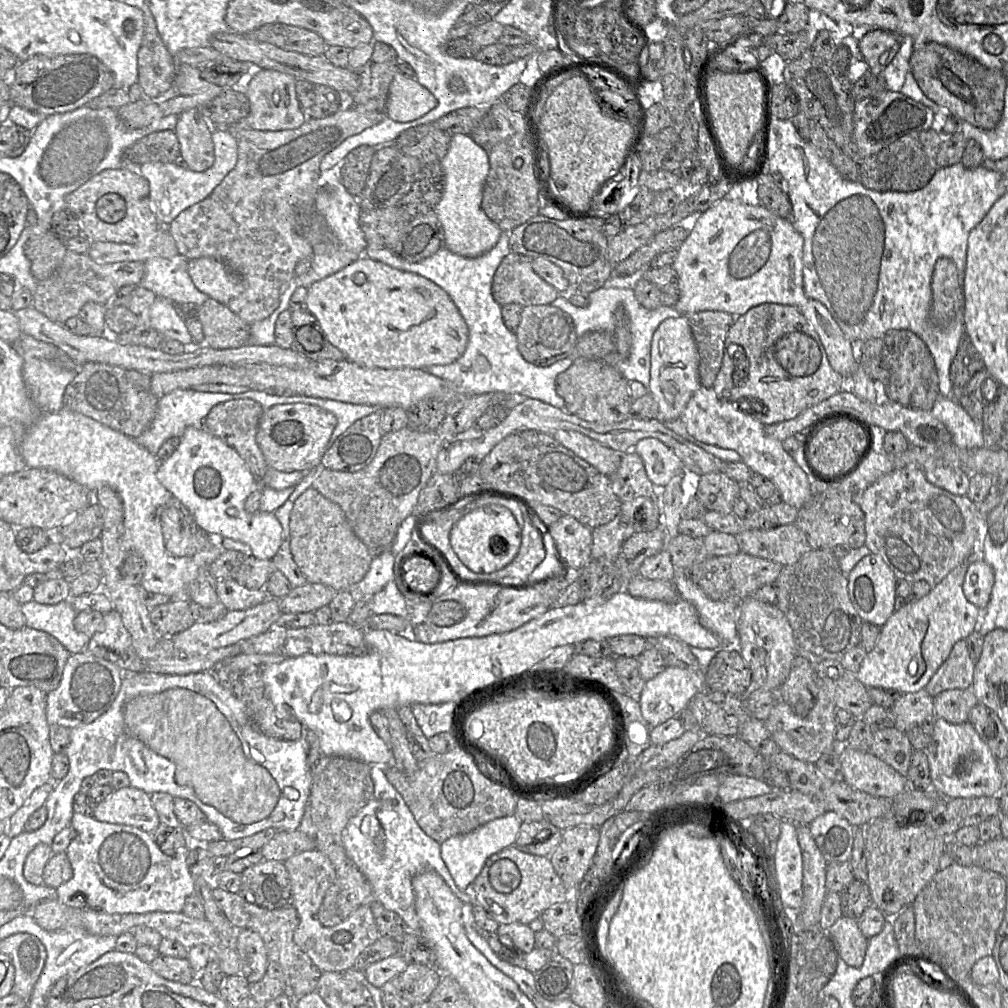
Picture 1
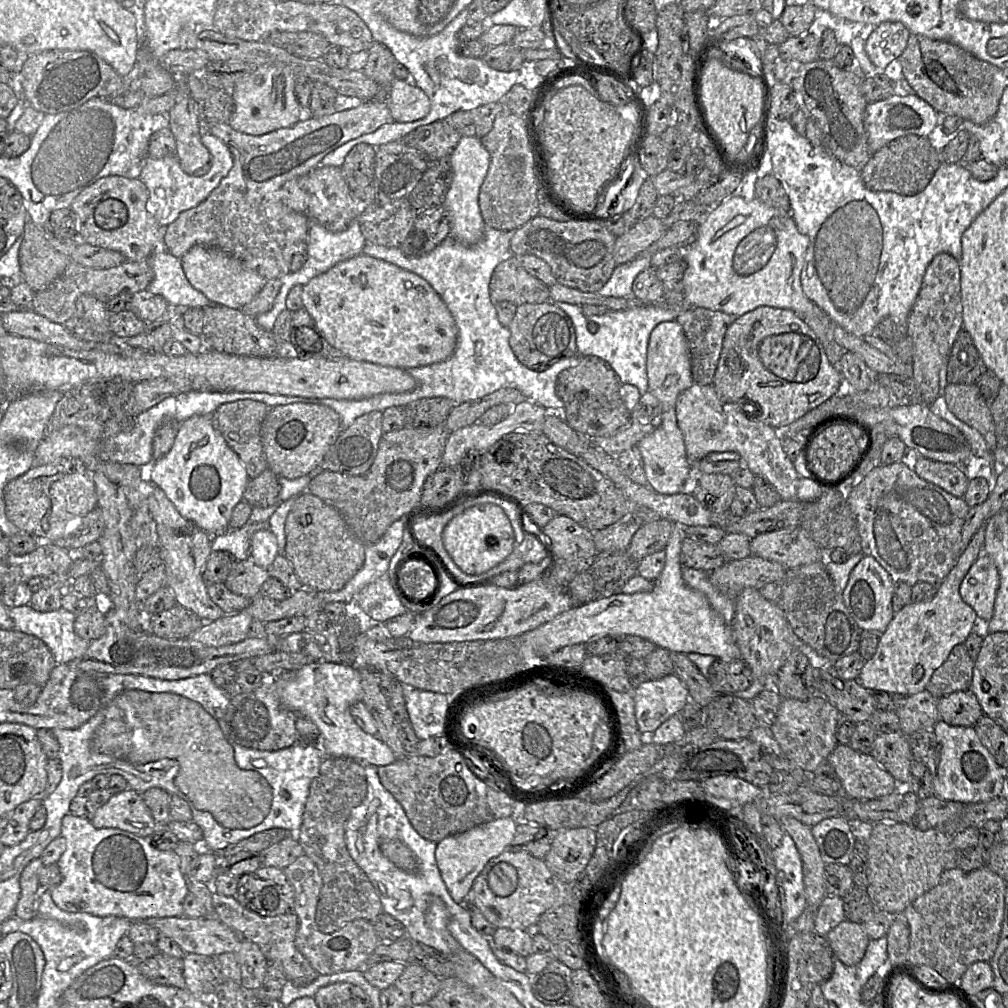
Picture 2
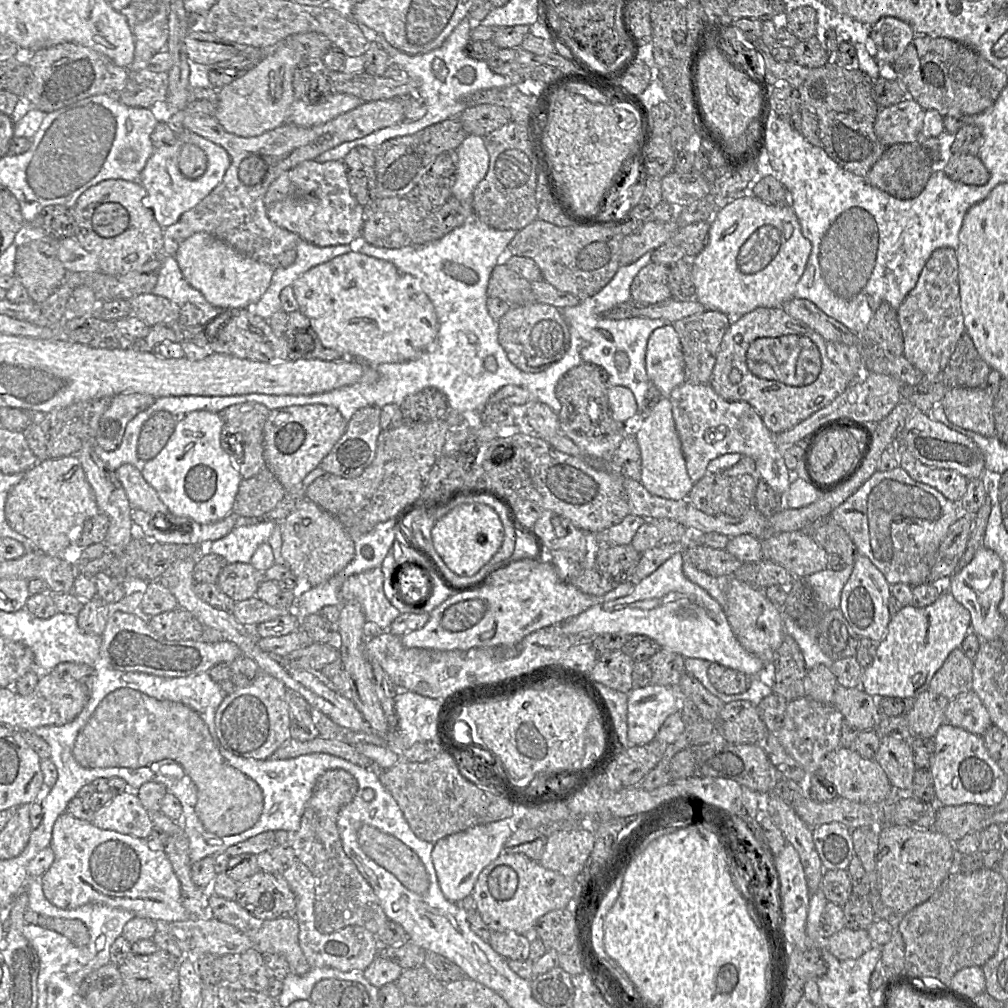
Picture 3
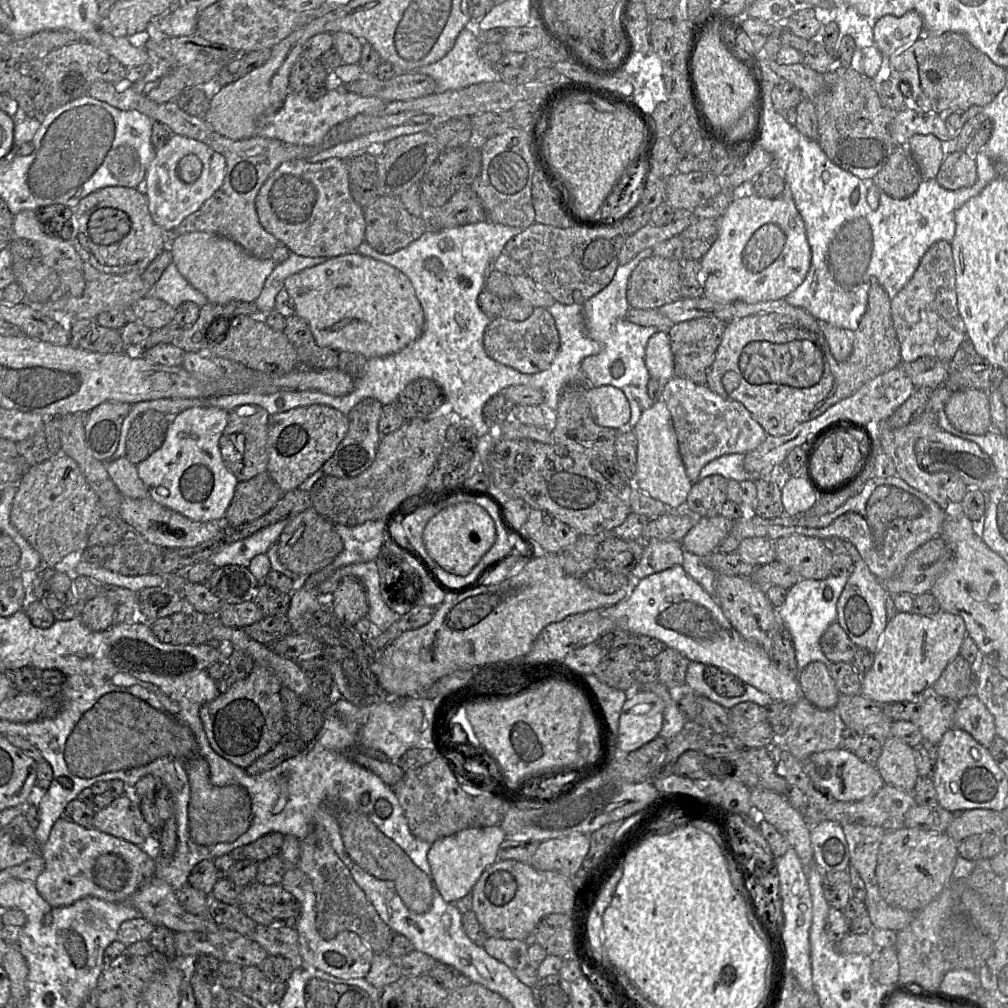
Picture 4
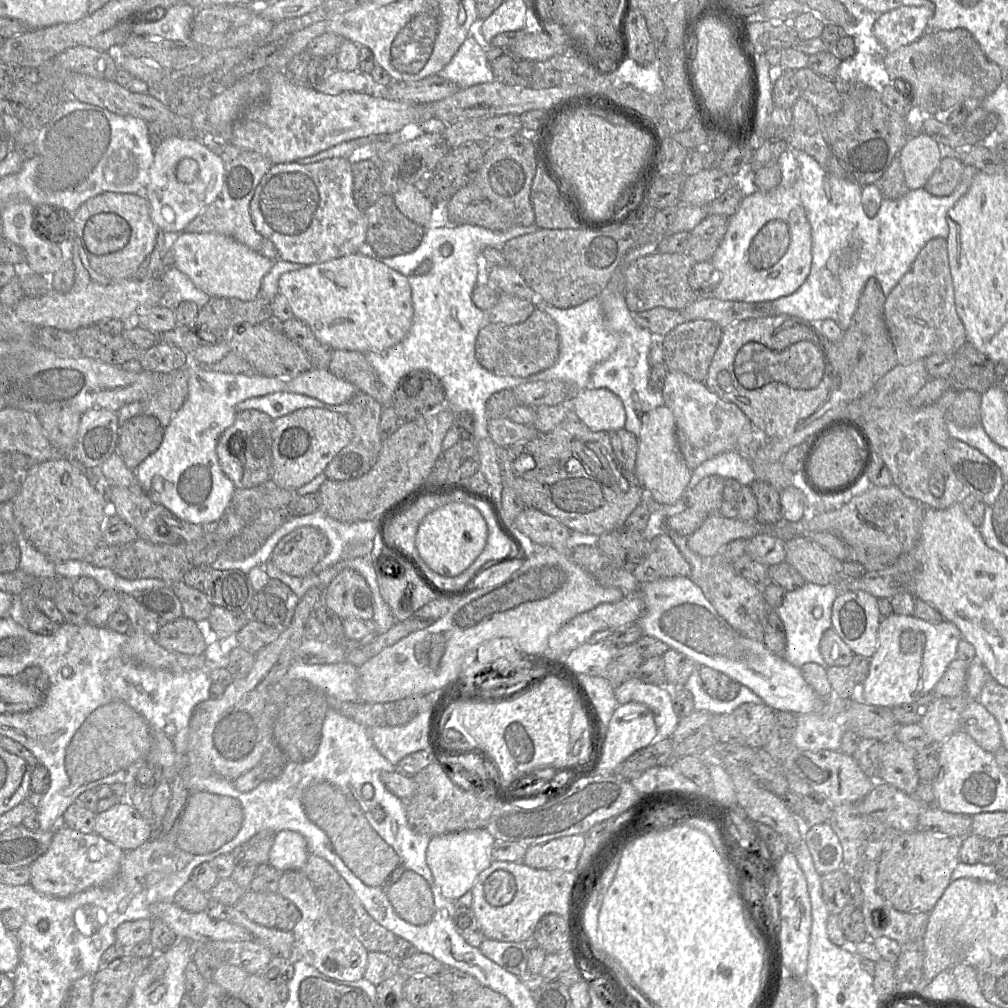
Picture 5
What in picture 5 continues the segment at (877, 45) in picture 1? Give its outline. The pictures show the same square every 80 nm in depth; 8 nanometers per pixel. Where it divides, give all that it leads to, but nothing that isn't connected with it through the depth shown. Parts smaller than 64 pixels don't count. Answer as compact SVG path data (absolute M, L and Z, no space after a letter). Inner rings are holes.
M898 7L877 15L873 33L888 52L894 52L929 31L931 17L932 12L927 7Z

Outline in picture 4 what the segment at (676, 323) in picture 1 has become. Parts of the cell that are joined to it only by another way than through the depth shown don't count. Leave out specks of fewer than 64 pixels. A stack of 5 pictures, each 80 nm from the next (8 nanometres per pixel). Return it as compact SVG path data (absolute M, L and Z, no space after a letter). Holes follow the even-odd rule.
M658 331L649 338L645 351L645 365L650 377L659 380L661 384L666 384L675 376L668 333Z

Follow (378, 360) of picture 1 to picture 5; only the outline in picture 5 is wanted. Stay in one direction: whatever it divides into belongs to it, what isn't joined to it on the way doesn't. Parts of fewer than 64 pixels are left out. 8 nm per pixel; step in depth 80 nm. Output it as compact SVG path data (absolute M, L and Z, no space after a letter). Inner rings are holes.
M360 252L286 272L278 284L279 293L287 298L294 317L306 323L318 341L334 350L382 351L401 342L412 326L414 310L407 278Z

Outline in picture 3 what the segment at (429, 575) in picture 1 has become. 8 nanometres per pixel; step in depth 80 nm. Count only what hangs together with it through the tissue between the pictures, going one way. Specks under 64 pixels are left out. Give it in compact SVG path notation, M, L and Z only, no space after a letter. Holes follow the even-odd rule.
M405 563L395 569L399 593L406 604L422 603L431 588L428 571L417 563Z

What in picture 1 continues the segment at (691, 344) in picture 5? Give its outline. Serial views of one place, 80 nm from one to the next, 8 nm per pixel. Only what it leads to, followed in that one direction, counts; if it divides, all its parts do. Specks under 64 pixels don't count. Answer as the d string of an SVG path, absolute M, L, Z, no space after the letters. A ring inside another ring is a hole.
M721 311L681 314L687 317L699 353L701 386L713 386L721 367L724 344L735 316Z

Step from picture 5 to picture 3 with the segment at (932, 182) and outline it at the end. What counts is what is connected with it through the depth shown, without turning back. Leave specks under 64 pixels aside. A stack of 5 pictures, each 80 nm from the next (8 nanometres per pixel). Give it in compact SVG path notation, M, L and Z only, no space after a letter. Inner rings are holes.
M969 153L952 154L943 170L951 180L966 185L984 185L990 178L980 158Z

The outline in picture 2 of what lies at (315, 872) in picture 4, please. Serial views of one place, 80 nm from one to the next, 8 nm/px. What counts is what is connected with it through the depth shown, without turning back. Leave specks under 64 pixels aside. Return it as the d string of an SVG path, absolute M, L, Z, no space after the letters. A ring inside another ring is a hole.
M327 757L310 785L302 824L295 834L304 855L314 862L322 878L316 920L320 929L326 933L357 919L373 923L383 913L376 889L351 858L345 843L346 822L352 810L367 795L364 765L370 764L341 757Z

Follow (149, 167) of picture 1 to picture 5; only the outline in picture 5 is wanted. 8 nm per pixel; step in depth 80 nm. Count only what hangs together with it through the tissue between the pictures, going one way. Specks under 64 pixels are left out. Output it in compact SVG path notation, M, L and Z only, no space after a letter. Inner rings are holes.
M169 135L155 147L154 161L150 168L147 200L153 221L164 232L181 233L188 223L215 201L222 190L224 179L224 161L200 140ZM183 158L193 158L199 165L199 174L193 182L182 183L176 178L177 164Z

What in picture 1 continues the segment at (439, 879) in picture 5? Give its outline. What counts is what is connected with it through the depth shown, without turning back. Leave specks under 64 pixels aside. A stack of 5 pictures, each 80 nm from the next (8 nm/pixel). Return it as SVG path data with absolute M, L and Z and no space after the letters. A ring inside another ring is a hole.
M514 815L497 818L468 834L453 836L440 844L441 858L459 890L465 891L473 883L490 856L515 844L520 824Z

